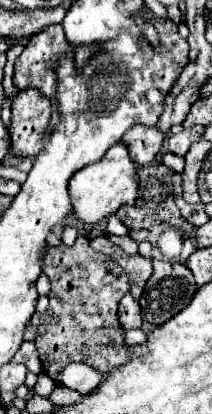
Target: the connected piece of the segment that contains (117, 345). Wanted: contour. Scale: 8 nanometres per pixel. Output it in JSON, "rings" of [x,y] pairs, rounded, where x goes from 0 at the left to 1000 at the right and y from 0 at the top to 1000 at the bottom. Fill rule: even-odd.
{"rings":[[[368,568],[340,597],[226,597],[208,659],[245,684],[236,742],[208,756],[160,756],[113,804],[113,819],[170,829],[208,901],[274,920],[292,891],[349,872],[415,877],[481,901],[604,877],[623,848],[585,829],[585,795],[557,775],[557,732],[604,708],[604,669],[575,645],[443,606],[425,582]],[[189,785],[217,790],[208,809],[179,804]]]}

